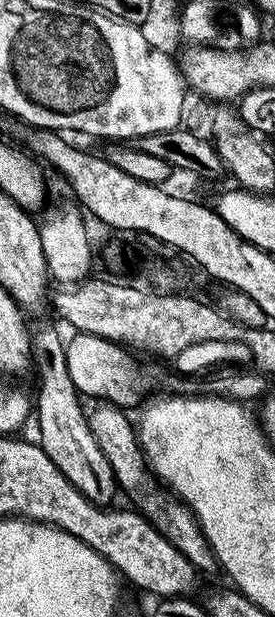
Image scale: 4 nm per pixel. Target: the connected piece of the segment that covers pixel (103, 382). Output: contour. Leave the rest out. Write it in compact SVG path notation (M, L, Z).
M75 332L72 337L65 342L66 365L68 375L79 394L84 397L88 395L96 401L108 402L115 408L136 406L146 391L146 379L141 367L127 354L127 348L121 343L114 343L94 334Z

